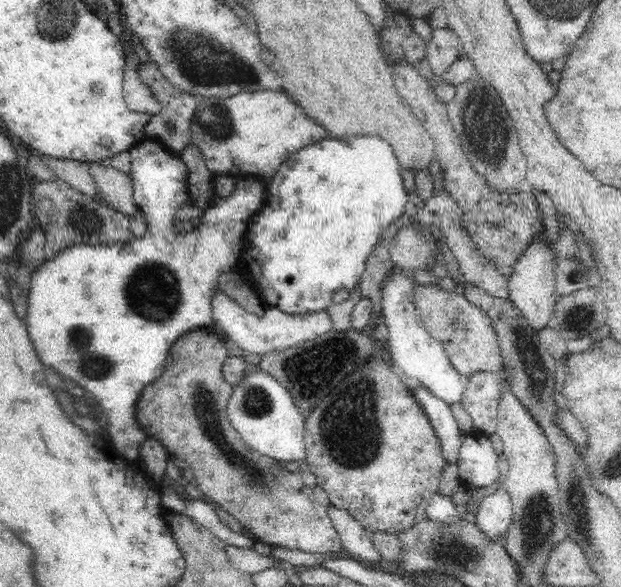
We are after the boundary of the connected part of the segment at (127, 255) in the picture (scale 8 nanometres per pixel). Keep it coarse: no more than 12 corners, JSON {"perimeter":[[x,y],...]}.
{"perimeter":[[130,150],[142,238],[26,277],[42,365],[98,399],[139,460],[136,400],[212,327],[266,183],[234,177],[195,230],[182,159]]}

